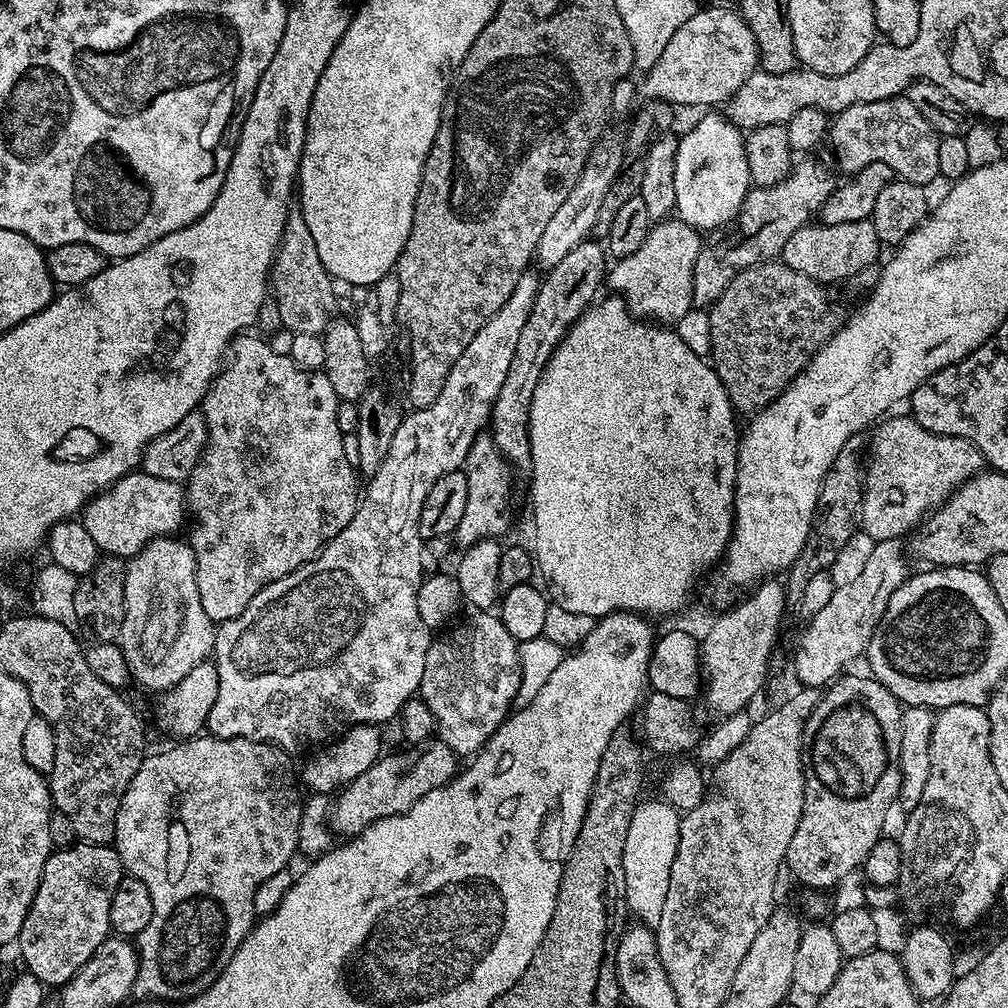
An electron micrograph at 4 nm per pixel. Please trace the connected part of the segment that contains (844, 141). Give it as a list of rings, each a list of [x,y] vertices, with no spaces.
[[[903,95],[892,96],[889,100],[862,102],[846,110],[835,113],[830,124],[832,152],[836,155],[836,164],[851,174],[870,166],[870,162],[882,162],[899,179],[909,180],[921,186],[928,186],[932,179],[940,176],[938,170],[938,146],[940,133],[935,132],[918,114],[914,102]]]

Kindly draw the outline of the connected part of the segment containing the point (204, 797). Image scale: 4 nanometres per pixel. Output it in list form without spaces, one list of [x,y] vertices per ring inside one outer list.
[[[201,734],[191,738],[181,739],[173,748],[165,752],[156,752],[145,755],[144,761],[138,766],[138,774],[130,782],[126,794],[120,799],[120,809],[116,815],[116,838],[114,847],[120,856],[120,861],[125,873],[150,890],[150,902],[154,902],[154,918],[150,918],[150,926],[142,930],[139,936],[135,937],[136,952],[140,955],[138,962],[138,974],[132,987],[133,993],[141,1001],[177,1000],[183,1002],[199,996],[209,988],[222,974],[222,970],[234,958],[238,946],[248,936],[252,929],[257,914],[252,909],[254,906],[254,890],[266,882],[266,878],[285,871],[289,867],[292,855],[297,855],[300,842],[300,819],[304,813],[302,795],[300,796],[301,785],[298,783],[298,772],[292,769],[293,757],[283,752],[277,744],[270,744],[267,740],[247,740],[246,738],[226,738],[219,740],[217,736]]]

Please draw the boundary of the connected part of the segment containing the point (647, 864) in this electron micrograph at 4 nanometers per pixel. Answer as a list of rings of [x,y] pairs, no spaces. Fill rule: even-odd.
[[[645,799],[637,803],[630,818],[630,830],[626,834],[624,851],[624,899],[627,911],[637,916],[644,926],[654,926],[662,918],[662,902],[666,902],[666,890],[670,886],[670,866],[674,866],[674,854],[678,850],[681,813],[665,804],[663,799]]]

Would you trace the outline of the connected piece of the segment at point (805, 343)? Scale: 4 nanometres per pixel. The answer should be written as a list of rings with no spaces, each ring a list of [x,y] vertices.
[[[765,262],[763,264],[755,264],[746,270],[742,270],[732,279],[727,286],[722,290],[722,294],[717,300],[707,309],[708,317],[710,318],[710,363],[715,368],[718,378],[722,382],[722,386],[726,390],[726,394],[730,398],[733,409],[737,413],[755,414],[761,408],[765,408],[770,402],[774,402],[774,398],[778,398],[778,394],[782,394],[782,390],[797,374],[804,369],[808,359],[815,354],[819,348],[831,338],[836,329],[842,323],[842,316],[836,313],[836,308],[832,304],[828,304],[829,289],[821,284],[818,280],[806,278],[806,274],[798,274],[798,270],[790,270],[790,266],[786,266],[783,262]]]

